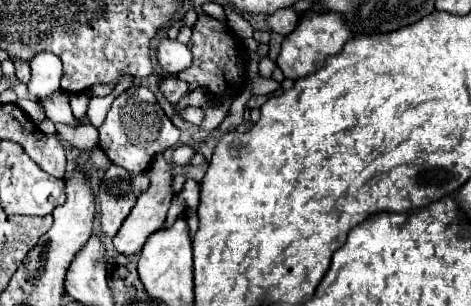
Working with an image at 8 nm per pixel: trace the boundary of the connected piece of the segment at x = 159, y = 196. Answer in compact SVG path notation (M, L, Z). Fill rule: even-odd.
M156 156L156 160L152 162L152 166L148 168L148 176L150 176L150 188L146 192L140 194L136 206L132 208L130 216L124 220L122 228L118 230L118 234L114 236L114 246L118 252L130 256L130 254L140 254L146 238L160 230L164 226L164 220L166 220L166 212L168 212L168 206L174 198L174 190L172 190L172 164L166 162L162 156Z

